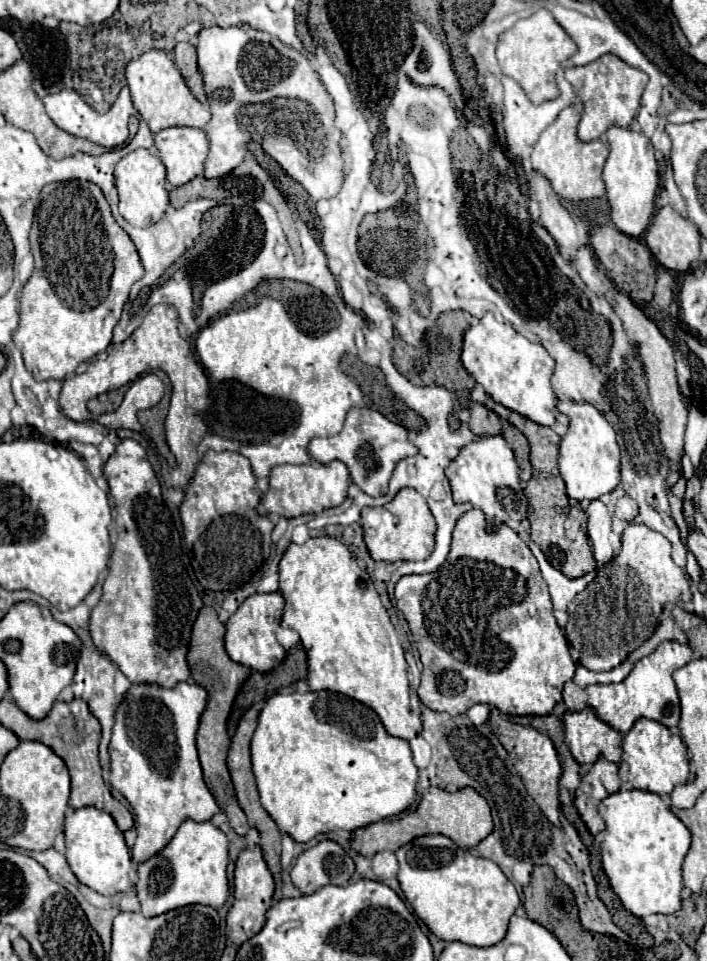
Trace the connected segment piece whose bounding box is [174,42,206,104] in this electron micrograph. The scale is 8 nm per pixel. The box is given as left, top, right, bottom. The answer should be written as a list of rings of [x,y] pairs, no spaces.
[[[180,42],[174,46],[174,64],[178,66],[186,86],[190,88],[190,92],[202,102],[206,104],[206,92],[204,92],[204,82],[202,76],[198,72],[198,64],[196,64],[196,48],[188,42]]]

